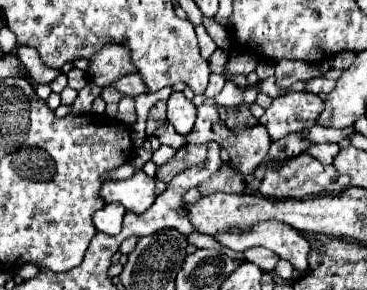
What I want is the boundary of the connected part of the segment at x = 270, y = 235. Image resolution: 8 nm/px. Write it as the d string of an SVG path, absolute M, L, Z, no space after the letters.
M264 221L252 227L246 233L240 231L228 231L222 235L214 235L222 245L234 249L234 251L246 251L254 245L262 245L270 251L274 251L280 259L286 259L298 269L300 273L308 271L308 253L310 243L304 239L302 233L294 231L292 227L286 227L276 221Z

